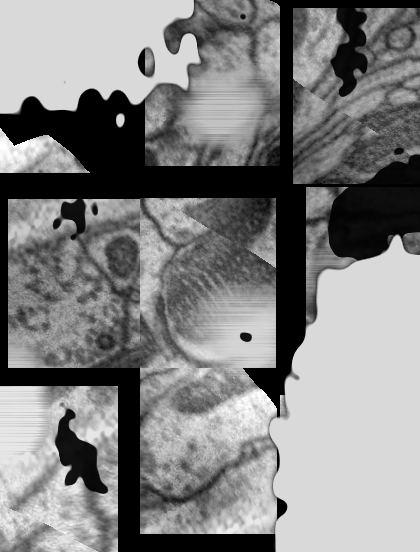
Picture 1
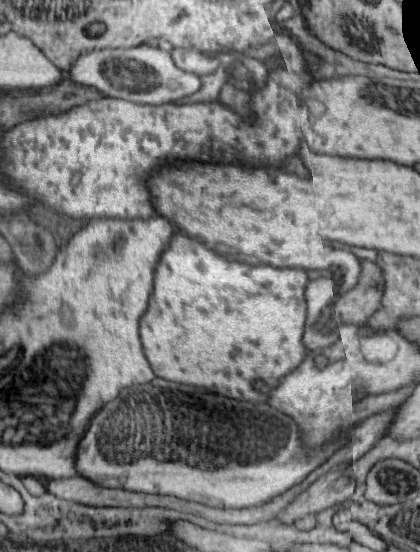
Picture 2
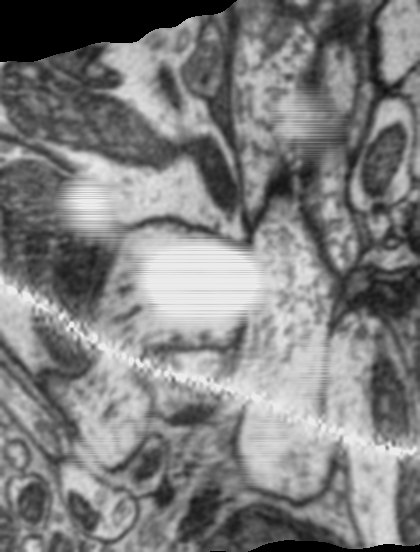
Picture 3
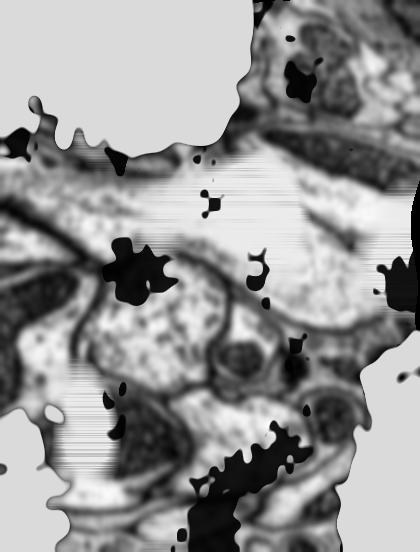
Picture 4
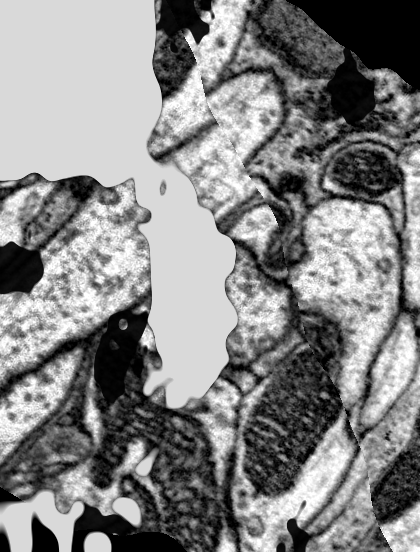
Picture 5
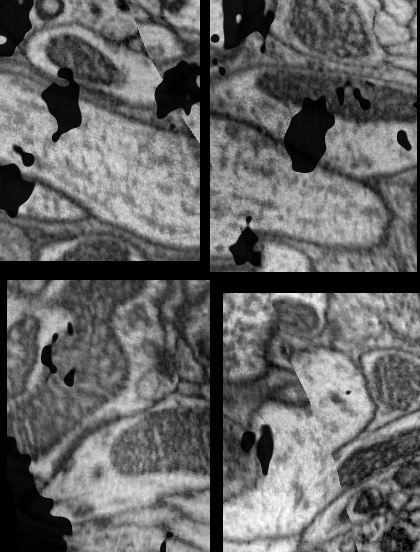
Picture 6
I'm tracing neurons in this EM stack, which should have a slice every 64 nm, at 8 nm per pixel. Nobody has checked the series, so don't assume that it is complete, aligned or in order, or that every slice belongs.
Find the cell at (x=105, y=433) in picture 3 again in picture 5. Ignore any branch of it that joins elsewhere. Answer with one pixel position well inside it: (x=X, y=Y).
(x=351, y=274)

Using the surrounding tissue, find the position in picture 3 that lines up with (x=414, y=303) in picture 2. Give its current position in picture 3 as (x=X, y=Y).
(x=175, y=456)

